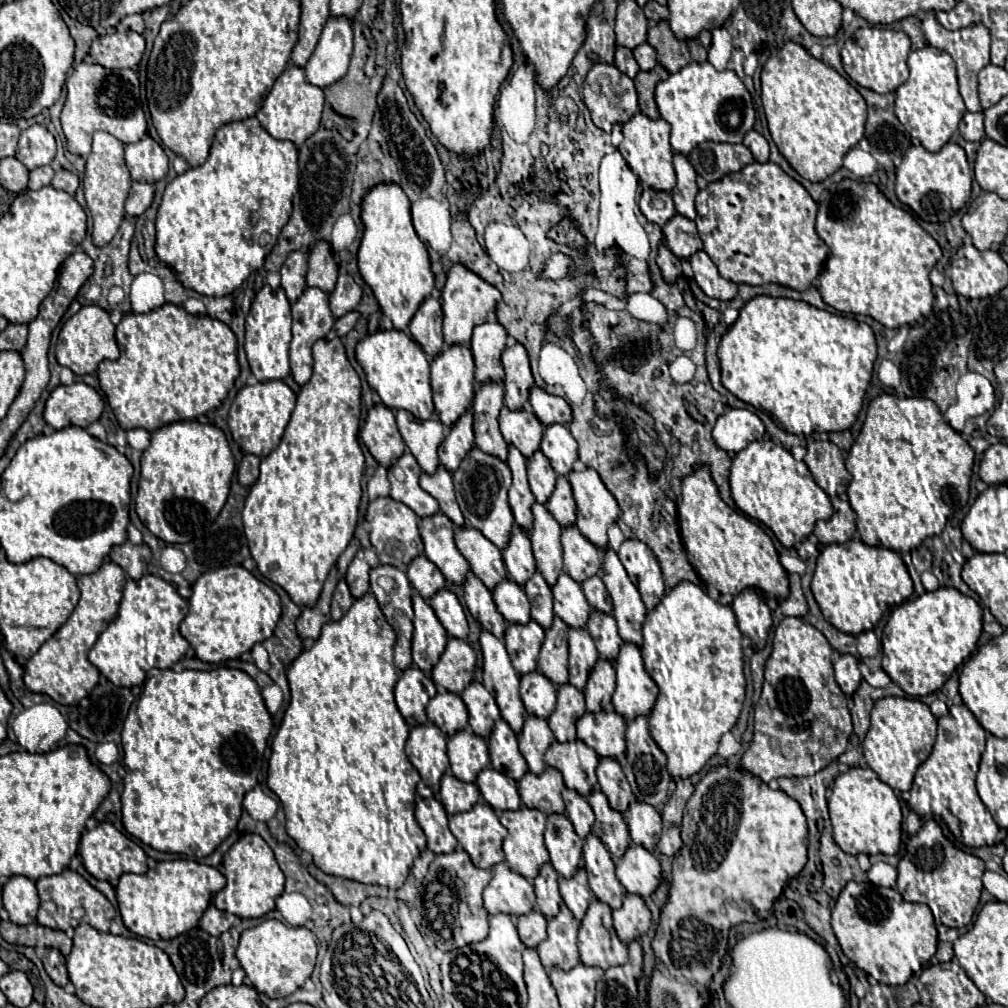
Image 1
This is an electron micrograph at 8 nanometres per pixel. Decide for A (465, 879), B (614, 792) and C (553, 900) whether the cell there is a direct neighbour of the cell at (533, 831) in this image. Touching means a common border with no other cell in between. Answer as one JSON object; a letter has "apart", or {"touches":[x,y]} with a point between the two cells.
{"A":"apart","B":"apart","C":{"touches":[539,869]}}

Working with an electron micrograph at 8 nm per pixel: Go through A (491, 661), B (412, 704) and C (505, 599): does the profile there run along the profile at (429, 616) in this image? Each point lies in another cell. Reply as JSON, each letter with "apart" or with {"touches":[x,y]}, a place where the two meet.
{"A":"apart","B":{"touches":[422,670]},"C":"apart"}

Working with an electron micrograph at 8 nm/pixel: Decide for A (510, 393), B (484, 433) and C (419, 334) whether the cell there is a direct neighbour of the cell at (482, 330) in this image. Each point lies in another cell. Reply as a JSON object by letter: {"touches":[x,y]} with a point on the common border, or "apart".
{"A":{"touches":[502,364]},"B":{"touches":[490,380]},"C":"apart"}

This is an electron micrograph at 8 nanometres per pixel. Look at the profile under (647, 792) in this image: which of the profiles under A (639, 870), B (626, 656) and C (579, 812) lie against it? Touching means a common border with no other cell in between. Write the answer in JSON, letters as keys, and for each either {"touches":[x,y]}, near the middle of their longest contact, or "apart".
{"A":"apart","B":{"touches":[636,716]},"C":"apart"}

